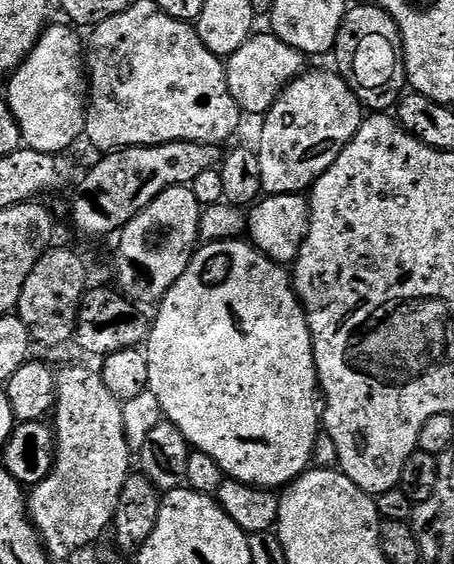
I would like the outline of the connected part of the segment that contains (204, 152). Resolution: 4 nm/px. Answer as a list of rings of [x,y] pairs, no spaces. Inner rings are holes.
[[[164,143],[158,147],[125,147],[121,151],[108,152],[104,157],[98,158],[101,160],[82,177],[81,184],[73,195],[73,223],[77,226],[78,233],[97,239],[100,235],[112,236],[120,232],[139,212],[147,209],[147,205],[151,205],[151,201],[155,201],[155,197],[159,197],[163,189],[192,185],[201,171],[214,170],[219,163],[217,151],[216,146],[208,143]]]

